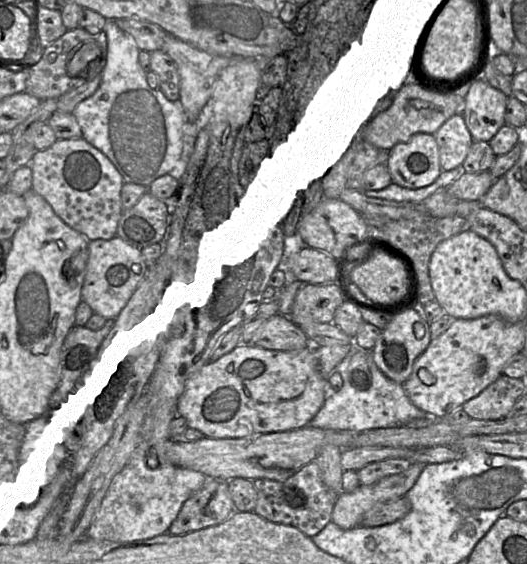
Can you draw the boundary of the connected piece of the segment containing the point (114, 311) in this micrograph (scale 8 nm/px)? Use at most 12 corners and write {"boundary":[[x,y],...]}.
{"boundary":[[88,241],[82,301],[115,320],[145,279],[141,250]]}

